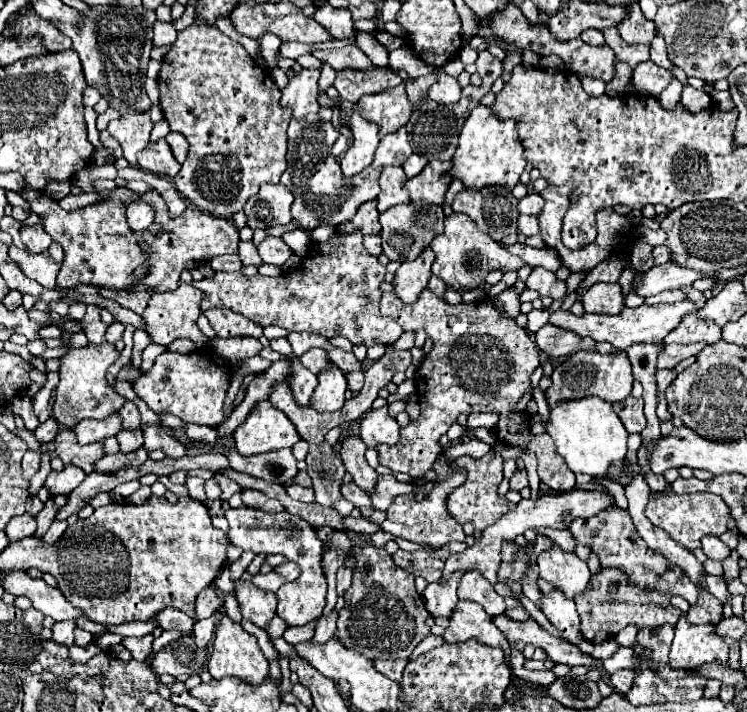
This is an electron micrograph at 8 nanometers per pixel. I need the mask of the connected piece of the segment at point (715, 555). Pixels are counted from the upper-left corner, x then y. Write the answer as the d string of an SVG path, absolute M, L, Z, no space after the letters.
M707 535L707 537L703 539L703 553L705 553L709 559L713 559L713 561L723 561L723 559L729 557L731 549L729 549L719 537Z

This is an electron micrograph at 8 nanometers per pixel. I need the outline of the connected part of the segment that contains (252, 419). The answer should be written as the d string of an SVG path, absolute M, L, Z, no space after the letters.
M261 401L251 411L245 423L235 429L233 437L235 449L241 455L257 455L273 449L293 447L293 443L301 441L295 425L283 415L283 411L277 411L267 401Z

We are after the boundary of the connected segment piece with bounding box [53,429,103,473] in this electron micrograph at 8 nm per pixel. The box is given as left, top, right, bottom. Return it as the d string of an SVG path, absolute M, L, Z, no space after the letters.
M61 429L53 439L53 447L65 465L79 465L85 473L93 471L93 459L103 457L103 443L79 445L73 429Z

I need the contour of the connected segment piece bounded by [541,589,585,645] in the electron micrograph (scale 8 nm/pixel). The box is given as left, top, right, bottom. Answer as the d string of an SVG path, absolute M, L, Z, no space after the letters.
M553 589L549 595L545 595L541 599L541 611L557 627L559 637L563 637L575 645L585 641L581 635L581 629L579 629L581 621L579 621L579 615L575 611L573 599L565 599L565 595L561 595L561 591Z

